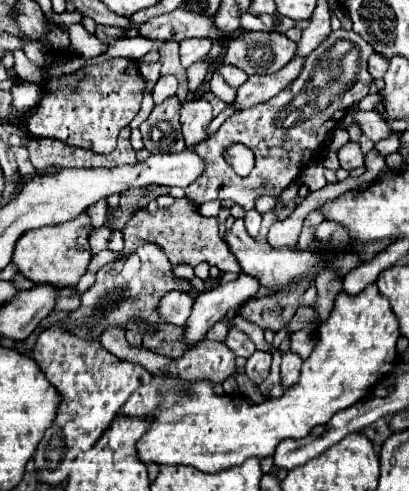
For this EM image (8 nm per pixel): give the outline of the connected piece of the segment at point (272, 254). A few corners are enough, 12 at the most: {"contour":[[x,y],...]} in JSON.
{"contour":[[235,219],[225,243],[241,269],[275,291],[309,273],[319,257],[263,249]]}

